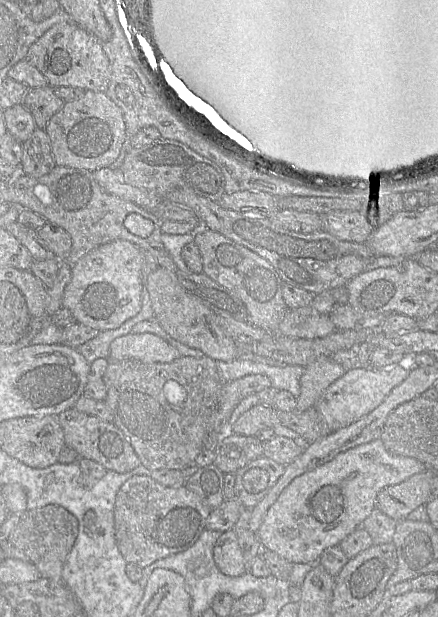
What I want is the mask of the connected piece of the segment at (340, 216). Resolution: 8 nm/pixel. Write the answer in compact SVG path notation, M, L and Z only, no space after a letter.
M331 211L323 217L323 230L343 241L366 243L375 231L360 212Z

